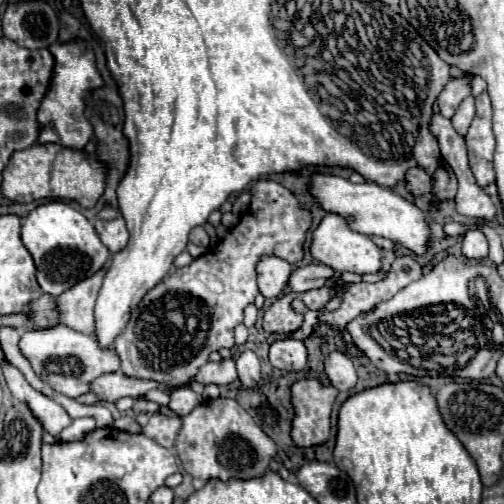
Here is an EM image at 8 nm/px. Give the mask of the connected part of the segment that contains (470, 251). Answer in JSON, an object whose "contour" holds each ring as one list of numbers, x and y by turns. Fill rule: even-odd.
{"contour":[[470,230,464,234,462,254,468,260,484,260,488,256,488,242,480,230]]}

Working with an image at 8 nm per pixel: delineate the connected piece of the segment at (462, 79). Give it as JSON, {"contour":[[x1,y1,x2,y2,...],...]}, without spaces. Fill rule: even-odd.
{"contour":[[466,72,462,76,456,76,456,78,448,80,448,84,444,86,444,90,438,96,440,114,444,114,446,118,452,118,452,114,458,108,458,104,470,94,470,90,472,90,472,86,470,86,472,78,474,78,474,74]]}

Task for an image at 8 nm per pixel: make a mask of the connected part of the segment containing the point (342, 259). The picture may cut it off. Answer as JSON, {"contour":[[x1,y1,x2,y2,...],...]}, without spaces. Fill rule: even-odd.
{"contour":[[326,214,324,220,318,224,312,236,312,246,310,246,312,258,334,268,336,272,356,272,356,274,366,274,366,272,380,272,382,270,382,250,364,234,354,232,346,218,340,214]]}

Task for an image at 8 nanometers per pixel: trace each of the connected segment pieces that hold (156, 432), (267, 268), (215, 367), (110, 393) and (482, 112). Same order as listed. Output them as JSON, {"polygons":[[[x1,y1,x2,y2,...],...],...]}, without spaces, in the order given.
{"polygons":[[[160,412,150,416,150,422,142,428,142,434,148,438,156,440,164,448,172,448,178,436,178,430,182,428,182,418,180,416,164,416]],[[266,256,256,266,258,272,258,288,264,298,276,298,288,286,292,266,276,256]],[[222,360,222,362,204,364,192,380,200,382,202,386,206,386,206,384,224,386,224,384,232,384,236,378,238,378,238,374,236,374,234,360]],[[124,372,104,374,104,378,96,378,96,382,92,382,92,392,96,392,104,402,116,402,124,396,136,398,146,394,152,388,166,390,166,384,144,380,144,378,132,378,132,376,126,376]],[[486,92,476,96,476,116,466,134,466,146,468,146,470,168,476,176,476,182,482,188,492,184,496,180,494,168,492,168,496,140,492,134,492,104]]]}

